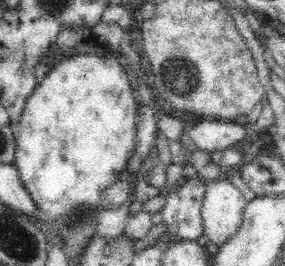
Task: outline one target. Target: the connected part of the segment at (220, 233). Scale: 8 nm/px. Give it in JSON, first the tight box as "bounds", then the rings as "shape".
{"bounds":[203,180,247,247],"shape":[[[227,180],[205,181],[205,184],[207,192],[203,201],[204,234],[208,236],[212,244],[220,247],[240,230],[247,200],[242,192]]]}

